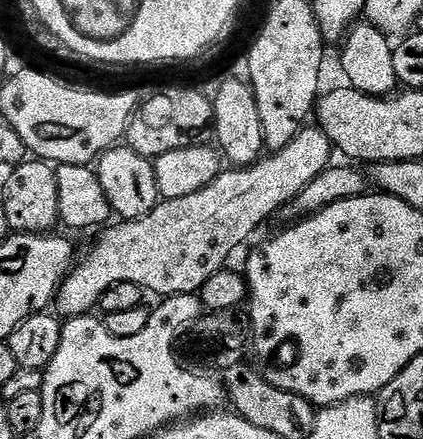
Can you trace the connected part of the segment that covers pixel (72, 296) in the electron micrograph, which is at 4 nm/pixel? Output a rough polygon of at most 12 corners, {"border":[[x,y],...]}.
{"border":[[322,128],[104,228],[64,318],[134,283],[198,294],[332,164]]}

